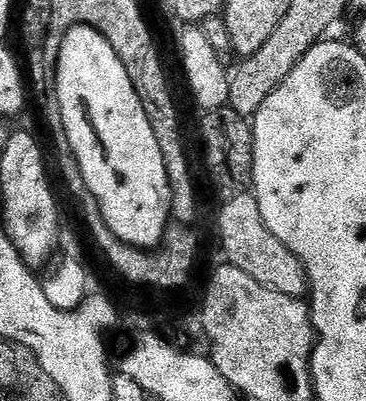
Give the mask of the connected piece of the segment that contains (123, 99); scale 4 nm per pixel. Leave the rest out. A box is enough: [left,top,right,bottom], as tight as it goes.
[53,23,173,248]

